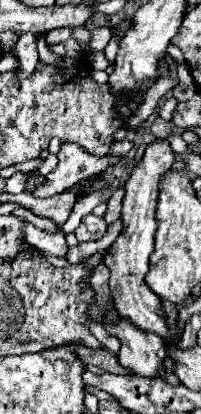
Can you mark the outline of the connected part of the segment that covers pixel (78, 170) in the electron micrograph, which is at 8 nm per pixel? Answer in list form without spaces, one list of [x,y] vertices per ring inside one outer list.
[[[61,143],[57,159],[59,159],[57,167],[49,175],[45,175],[45,185],[39,185],[35,191],[31,191],[33,197],[37,197],[37,199],[53,197],[57,193],[71,189],[79,181],[99,175],[107,167],[119,163],[119,157],[109,155],[109,157],[99,159],[99,157],[85,153],[85,149],[81,149],[79,145],[73,145],[73,143]]]

